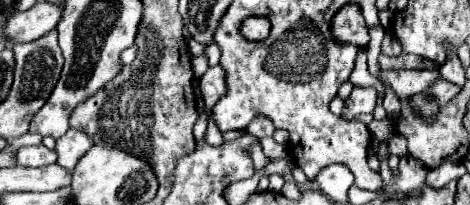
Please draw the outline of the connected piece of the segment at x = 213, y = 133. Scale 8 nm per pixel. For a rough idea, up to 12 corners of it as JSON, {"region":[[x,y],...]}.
{"region":[[208,120],[206,142],[210,146],[222,146],[224,138],[214,120]]}

